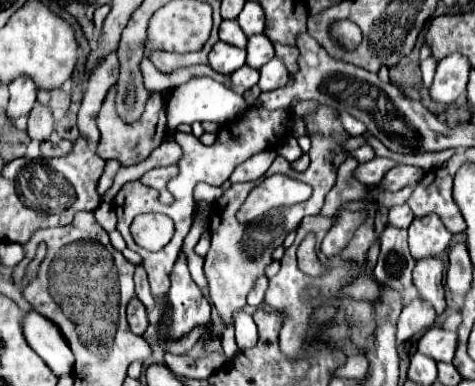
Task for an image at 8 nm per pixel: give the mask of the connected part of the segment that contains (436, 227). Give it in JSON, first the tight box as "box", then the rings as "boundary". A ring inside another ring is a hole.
{"box":[408,215,452,259],"boundary":[[[424,215],[414,219],[408,227],[408,243],[414,259],[422,259],[428,255],[440,255],[448,249],[452,233],[436,219],[436,215]]]}

